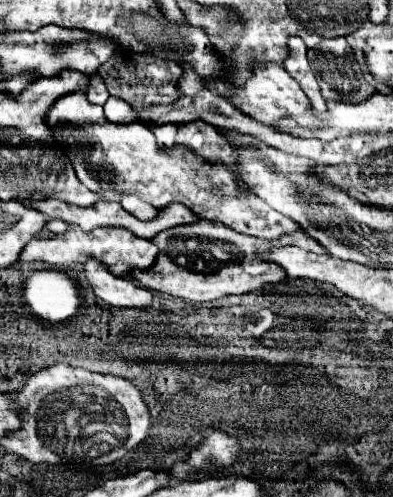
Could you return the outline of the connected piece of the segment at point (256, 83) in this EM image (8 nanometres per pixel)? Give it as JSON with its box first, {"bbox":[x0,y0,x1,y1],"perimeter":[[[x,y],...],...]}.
{"bbox":[228,65,310,123],"perimeter":[[[256,65],[254,75],[246,81],[244,89],[234,89],[228,93],[228,99],[234,107],[240,107],[248,117],[260,121],[260,123],[272,123],[278,119],[284,119],[286,115],[300,115],[310,113],[310,103],[300,85],[286,73],[282,65]]]}

